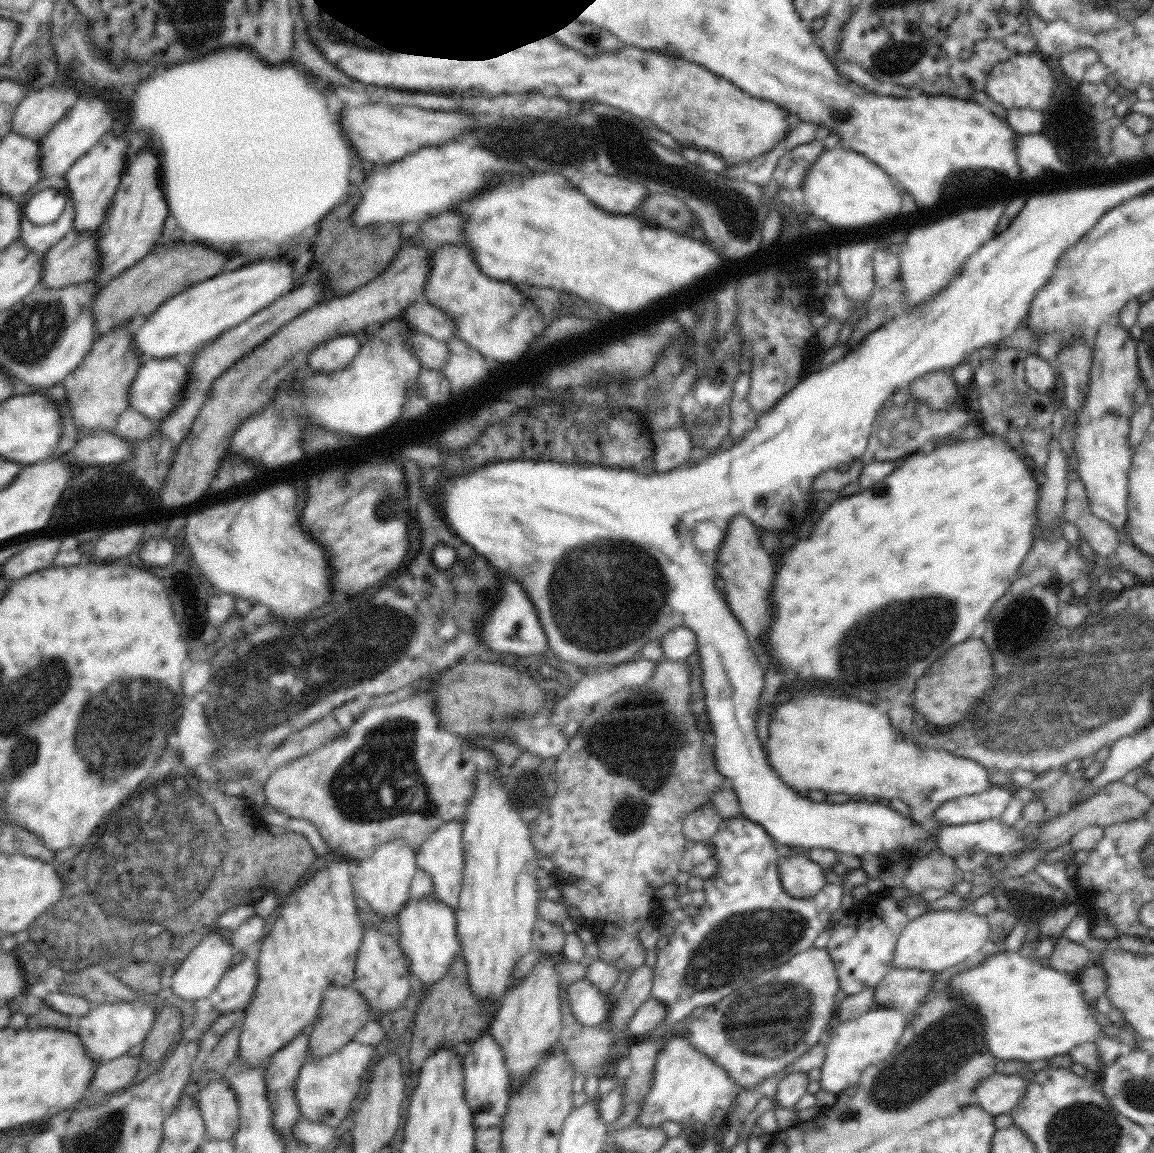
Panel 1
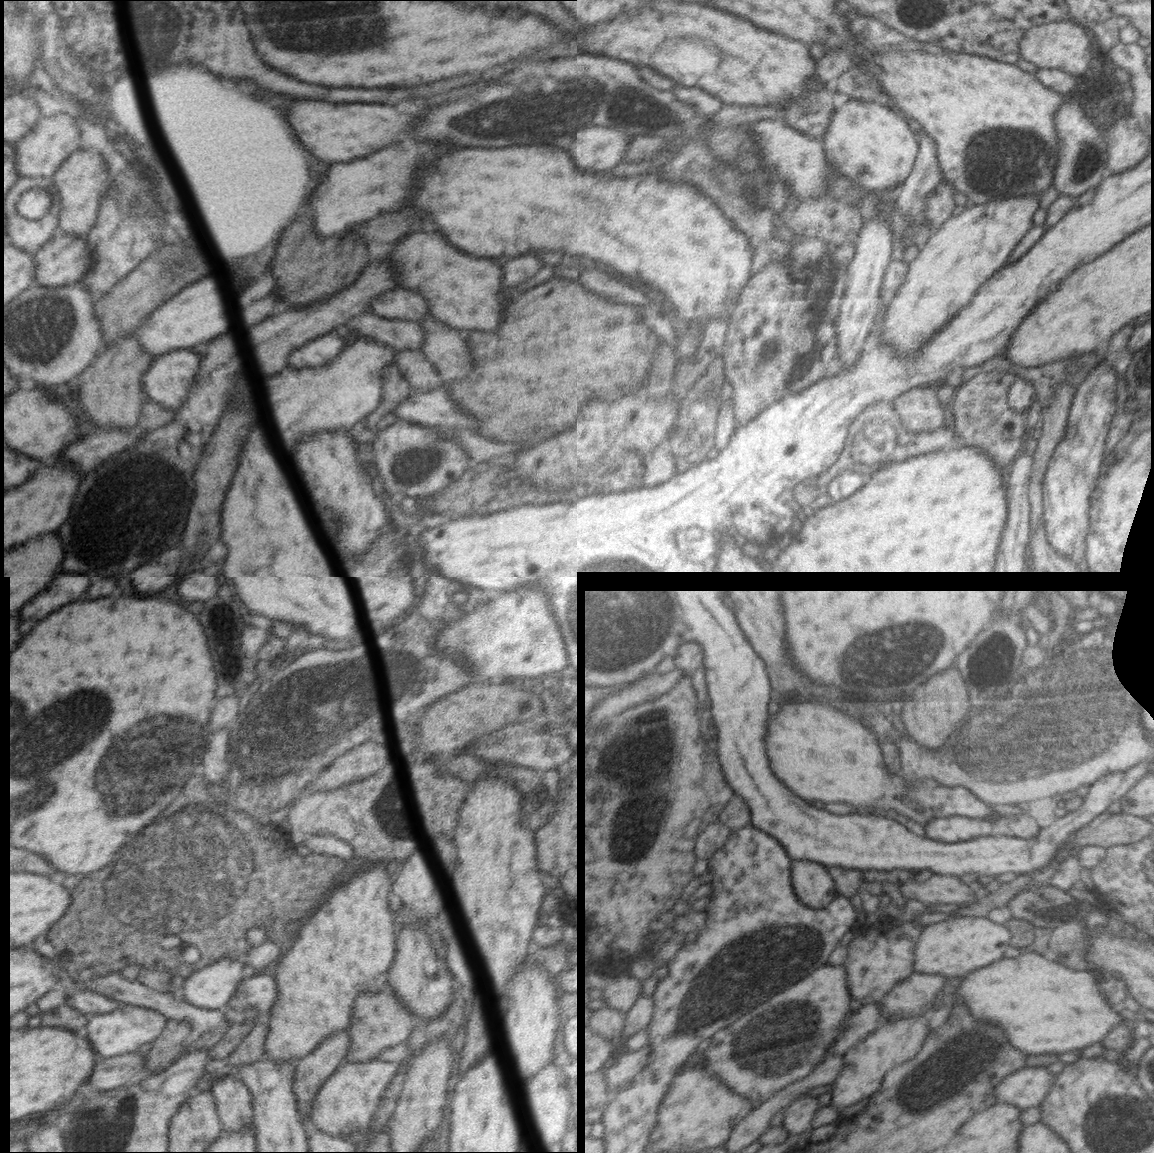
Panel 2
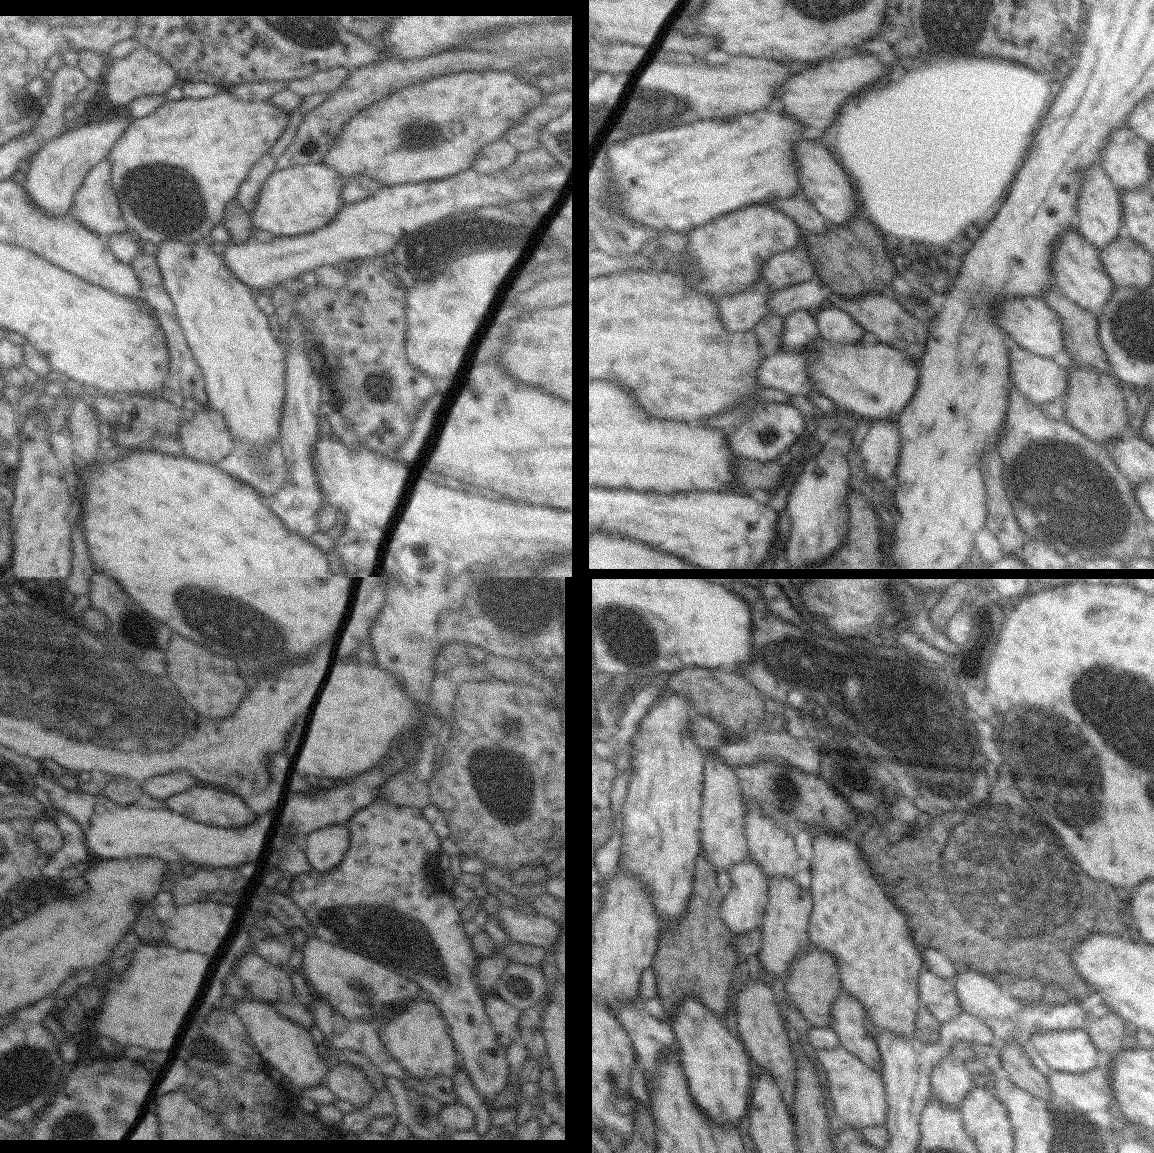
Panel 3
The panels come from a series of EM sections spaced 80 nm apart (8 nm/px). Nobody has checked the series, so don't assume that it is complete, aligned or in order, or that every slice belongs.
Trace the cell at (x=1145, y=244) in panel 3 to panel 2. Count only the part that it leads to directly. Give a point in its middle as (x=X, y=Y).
(x=27, y=235)

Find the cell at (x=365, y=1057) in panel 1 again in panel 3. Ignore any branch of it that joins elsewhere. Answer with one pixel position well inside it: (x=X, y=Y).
(x=858, y=1094)

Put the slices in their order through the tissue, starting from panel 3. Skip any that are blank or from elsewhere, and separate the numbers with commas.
3, 2, 1

